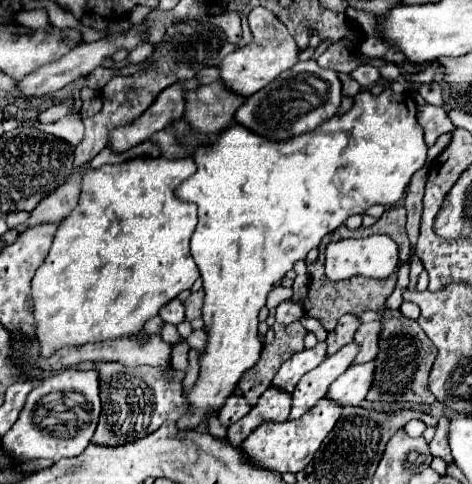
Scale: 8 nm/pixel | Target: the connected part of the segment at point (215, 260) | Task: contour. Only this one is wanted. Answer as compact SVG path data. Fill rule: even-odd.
M363 89L353 97L353 107L345 115L331 117L311 133L275 143L233 123L217 135L213 145L195 151L197 173L185 179L175 195L199 207L199 223L191 237L191 255L203 279L205 303L201 315L207 343L199 357L199 377L185 393L189 413L175 423L179 431L193 431L201 423L207 423L211 415L219 413L225 399L235 391L241 375L259 361L263 343L257 333L257 313L265 307L267 293L285 277L293 263L305 259L305 255L317 247L327 233L343 225L347 217L363 215L371 205L395 205L403 197L409 179L427 159L423 129L415 113L417 105L407 93L395 95L393 91L383 91L381 95L369 95L369 91ZM283 237L297 239L293 247L283 247Z

